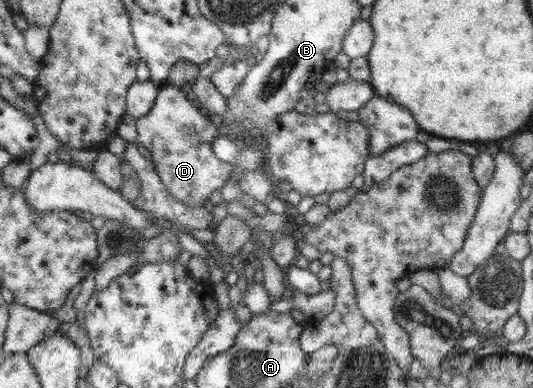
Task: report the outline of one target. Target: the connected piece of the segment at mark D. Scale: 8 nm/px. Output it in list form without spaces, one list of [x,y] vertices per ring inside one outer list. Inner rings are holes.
[[[169,85],[159,86],[159,93],[155,98],[153,107],[147,115],[136,118],[137,141],[151,152],[152,165],[158,177],[165,185],[169,195],[189,207],[201,207],[205,201],[213,199],[213,191],[221,189],[233,172],[233,164],[223,161],[213,152],[211,143],[218,136],[217,126],[204,110],[193,105],[191,96],[186,96],[180,88]]]

